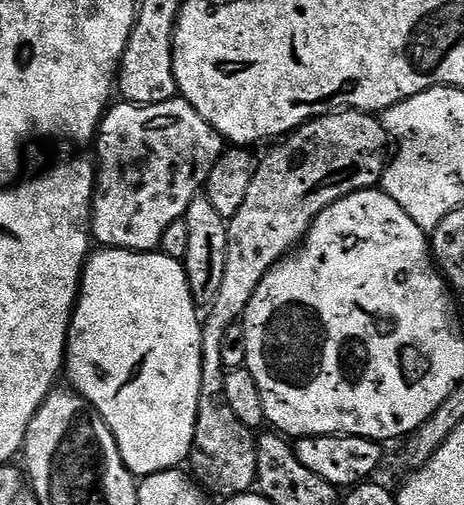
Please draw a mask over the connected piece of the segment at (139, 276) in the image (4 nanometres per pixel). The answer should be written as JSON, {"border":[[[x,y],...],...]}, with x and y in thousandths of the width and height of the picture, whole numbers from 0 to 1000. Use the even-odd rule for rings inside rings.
{"border":[[[237,489],[231,493],[207,493],[192,503],[183,525],[181,543],[172,547],[172,582],[164,588],[164,612],[155,618],[155,642],[147,648],[147,693],[142,697],[142,750],[151,760],[153,772],[162,780],[175,782],[190,798],[198,802],[198,808],[211,816],[211,820],[224,828],[228,842],[241,853],[241,863],[250,867],[250,879],[254,889],[263,897],[263,913],[272,921],[272,929],[282,941],[295,945],[308,945],[315,941],[330,941],[343,933],[369,933],[390,923],[388,915],[403,911],[414,899],[414,875],[418,873],[418,850],[422,848],[422,836],[427,834],[427,786],[431,784],[431,772],[435,770],[435,659],[440,650],[435,646],[435,624],[422,606],[418,588],[409,580],[409,564],[405,562],[405,550],[397,539],[397,523],[390,515],[366,509],[351,501],[330,501],[323,497],[267,497],[259,489]]]}

